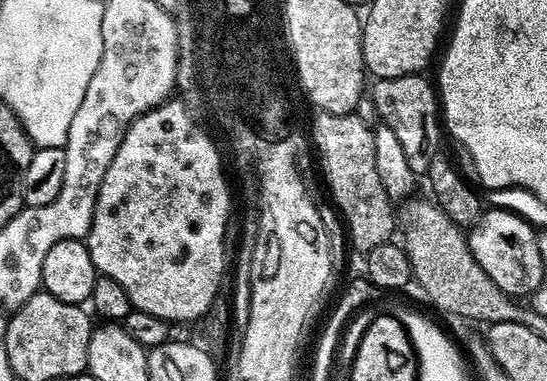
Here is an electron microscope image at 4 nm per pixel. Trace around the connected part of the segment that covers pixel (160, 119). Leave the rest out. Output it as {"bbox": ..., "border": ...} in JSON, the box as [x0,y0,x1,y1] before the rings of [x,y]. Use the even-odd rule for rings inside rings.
{"bbox":[84,99,232,323],"border":[[[171,99],[165,101],[163,105],[157,105],[152,111],[140,115],[130,124],[129,131],[124,135],[124,139],[116,151],[116,159],[112,159],[112,163],[104,175],[94,204],[92,223],[84,238],[88,255],[92,255],[95,270],[101,276],[120,283],[120,287],[128,295],[134,309],[139,309],[148,315],[154,315],[171,323],[177,323],[177,321],[193,323],[202,317],[212,307],[213,300],[216,299],[218,289],[221,287],[221,281],[228,273],[228,263],[226,267],[226,224],[230,221],[232,185],[228,180],[227,170],[224,168],[222,156],[218,152],[215,138],[209,137],[194,122],[194,116],[195,114],[186,108],[181,99]]]}

